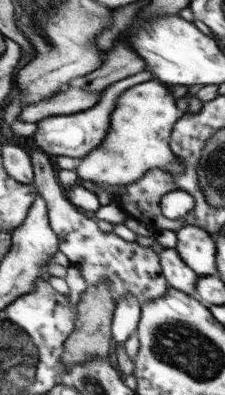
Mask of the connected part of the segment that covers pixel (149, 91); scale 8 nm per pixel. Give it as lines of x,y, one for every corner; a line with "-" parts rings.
151,80
125,90
111,112
109,132
105,140
79,160
75,172
81,181
90,180
96,184
123,186
142,179
147,171
161,169
171,174
183,174
182,160
169,148
169,134
173,134
179,118
179,108
167,86

